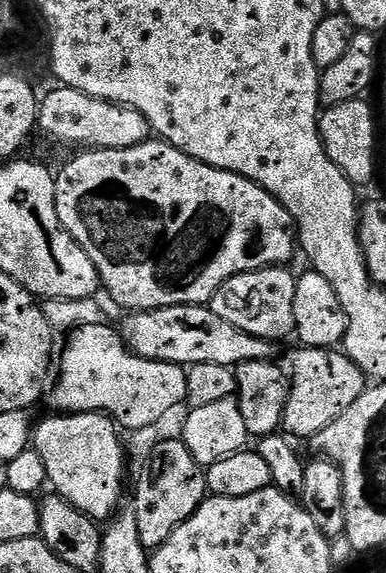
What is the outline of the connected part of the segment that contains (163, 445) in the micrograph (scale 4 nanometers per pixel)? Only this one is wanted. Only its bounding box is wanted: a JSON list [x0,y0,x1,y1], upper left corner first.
[133,438,208,553]

